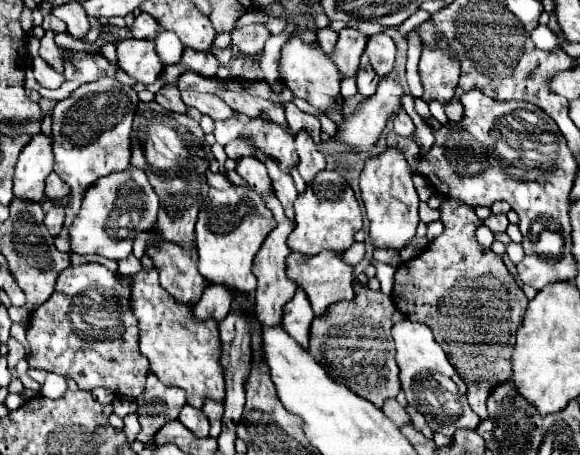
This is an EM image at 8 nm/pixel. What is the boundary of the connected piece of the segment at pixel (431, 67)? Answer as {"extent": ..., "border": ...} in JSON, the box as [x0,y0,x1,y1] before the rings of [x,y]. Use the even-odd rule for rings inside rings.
{"extent":[418,49,460,103],"border":[[[424,49],[422,57],[420,57],[420,65],[418,65],[418,73],[424,85],[424,101],[440,101],[440,103],[448,103],[456,91],[458,85],[458,75],[460,75],[460,65],[456,61],[452,61],[442,49]]]}

